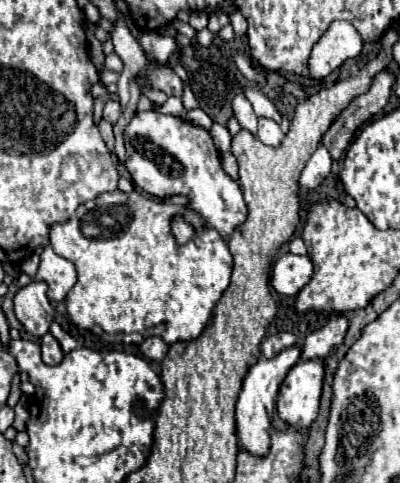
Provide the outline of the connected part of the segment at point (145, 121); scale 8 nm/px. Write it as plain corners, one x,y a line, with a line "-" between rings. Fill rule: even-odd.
137,111
125,127
125,167
135,187
149,195
185,195
193,201
193,211
205,219
205,227
215,229
225,241
245,221
247,207
239,183
221,167
221,155
207,129
155,111

